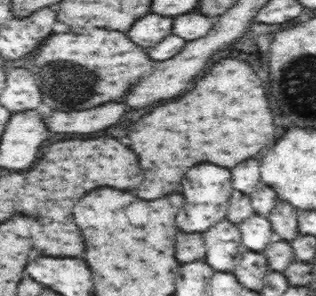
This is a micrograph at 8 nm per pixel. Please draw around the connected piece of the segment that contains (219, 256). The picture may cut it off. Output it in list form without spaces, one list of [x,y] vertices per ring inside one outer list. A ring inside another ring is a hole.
[[[220,220],[208,232],[202,234],[206,240],[204,260],[214,270],[234,270],[241,258],[238,255],[238,244],[241,243],[240,229],[228,220]]]

